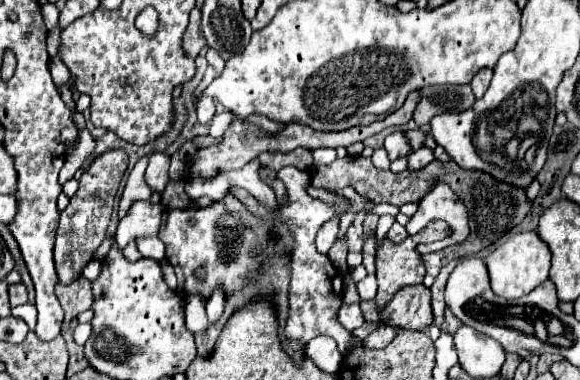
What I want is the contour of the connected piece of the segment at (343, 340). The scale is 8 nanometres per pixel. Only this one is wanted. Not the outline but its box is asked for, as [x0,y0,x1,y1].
[275,167,353,357]

